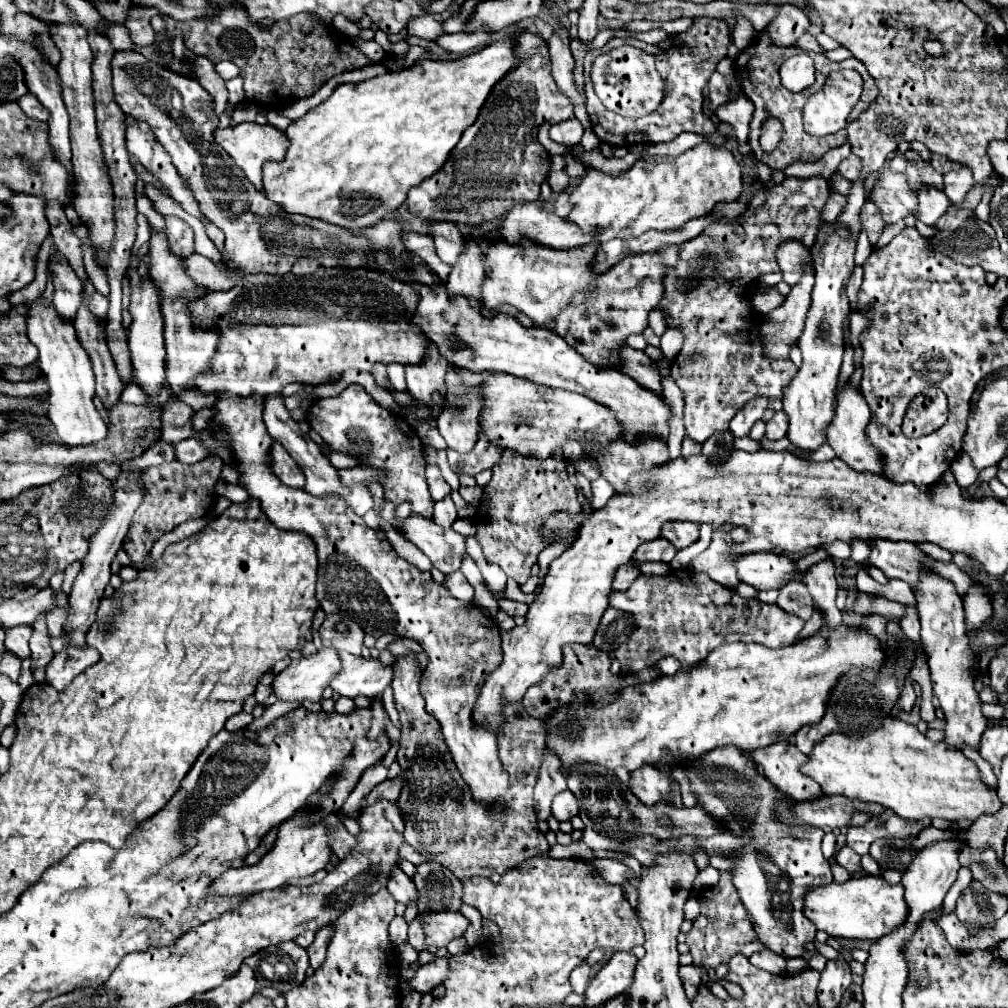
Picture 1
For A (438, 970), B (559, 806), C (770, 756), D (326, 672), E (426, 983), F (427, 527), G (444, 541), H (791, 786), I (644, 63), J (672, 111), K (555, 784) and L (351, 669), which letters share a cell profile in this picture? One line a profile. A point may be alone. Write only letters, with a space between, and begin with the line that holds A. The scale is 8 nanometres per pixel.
A E
B
C H
D
F G
I
J
K
L

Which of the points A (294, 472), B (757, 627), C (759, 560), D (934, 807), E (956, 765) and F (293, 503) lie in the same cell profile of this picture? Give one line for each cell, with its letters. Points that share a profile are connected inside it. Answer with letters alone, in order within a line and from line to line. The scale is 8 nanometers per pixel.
A
B
C
D E
F

